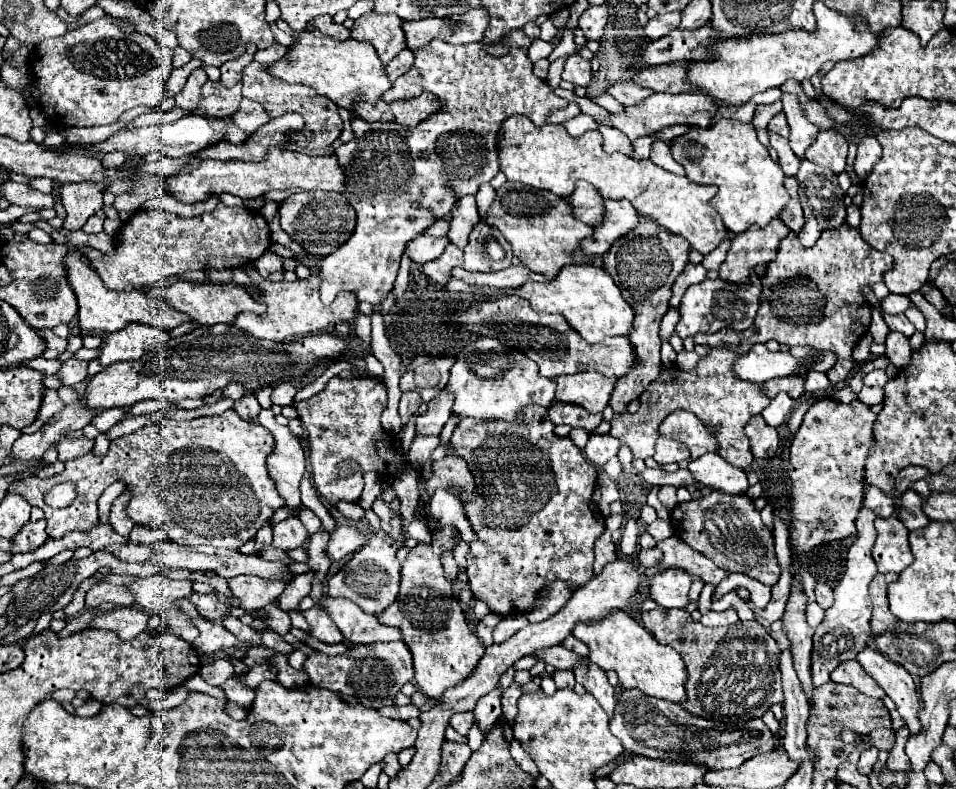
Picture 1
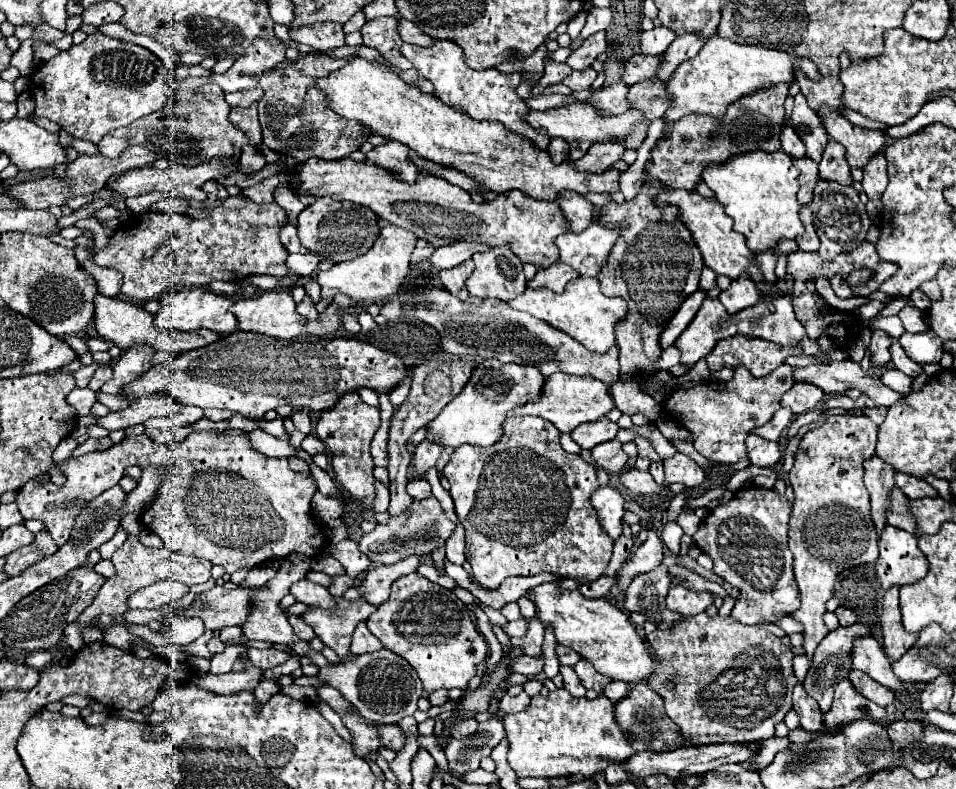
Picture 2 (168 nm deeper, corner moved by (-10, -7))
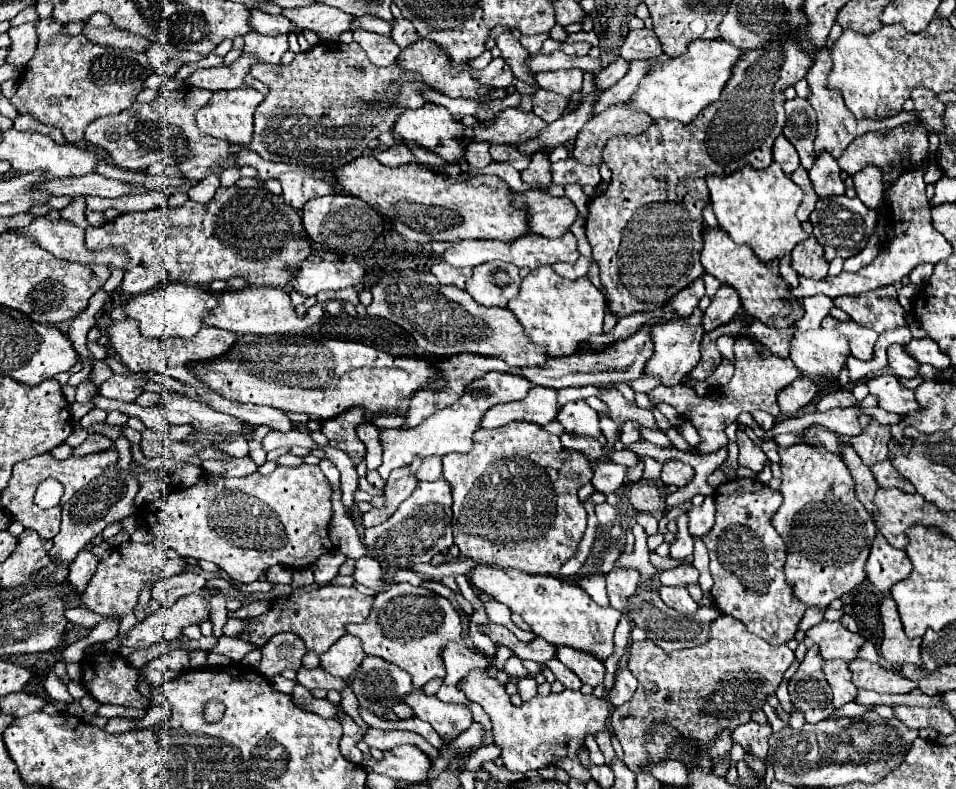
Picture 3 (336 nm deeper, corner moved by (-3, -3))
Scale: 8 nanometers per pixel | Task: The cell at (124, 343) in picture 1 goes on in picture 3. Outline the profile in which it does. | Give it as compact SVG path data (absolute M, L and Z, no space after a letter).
M147 372L113 374L105 384L99 386L99 394L105 398L133 402L143 392L145 384L147 384Z

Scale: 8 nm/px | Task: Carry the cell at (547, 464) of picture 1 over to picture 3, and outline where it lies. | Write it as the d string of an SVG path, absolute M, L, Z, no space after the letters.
M511 422L493 430L479 428L471 452L443 456L443 478L451 484L453 494L451 526L455 544L477 566L515 568L527 574L557 574L577 554L587 530L587 512L577 498L577 490L593 478L593 468L581 452L567 450L559 436L545 432L539 424Z

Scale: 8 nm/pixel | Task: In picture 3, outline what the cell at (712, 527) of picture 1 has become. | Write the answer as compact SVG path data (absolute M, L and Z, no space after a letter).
M735 478L725 484L721 484L715 490L715 526L709 534L705 534L701 540L705 542L711 558L711 576L713 576L713 600L719 606L723 614L729 614L737 620L741 620L749 632L769 640L771 644L785 644L789 638L795 636L797 624L801 616L805 614L805 606L797 602L791 594L789 584L785 582L783 564L785 564L785 542L777 534L777 530L771 524L773 514L779 510L783 502L783 496L779 490L771 490L767 484L753 480L753 478Z

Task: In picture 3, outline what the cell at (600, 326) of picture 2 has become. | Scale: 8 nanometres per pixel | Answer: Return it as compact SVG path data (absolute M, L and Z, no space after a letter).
M549 266L535 268L523 278L517 298L509 300L507 308L523 324L525 334L535 342L547 348L549 356L567 356L573 354L577 344L587 340L591 334L603 332L605 316L605 296L595 288L589 278L569 280L555 274Z

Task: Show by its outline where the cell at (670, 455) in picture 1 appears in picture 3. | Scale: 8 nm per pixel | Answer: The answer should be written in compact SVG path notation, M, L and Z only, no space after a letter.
M667 460L663 462L661 470L661 480L665 484L675 484L675 486L685 486L693 478L693 468L689 464L683 464L681 460Z

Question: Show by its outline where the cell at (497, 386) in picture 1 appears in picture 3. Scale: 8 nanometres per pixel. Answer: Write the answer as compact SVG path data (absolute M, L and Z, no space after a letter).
M487 372L485 376L469 382L457 402L453 402L451 406L447 406L443 410L437 410L433 416L423 420L419 426L409 428L409 430L383 430L381 432L383 464L379 466L381 478L387 480L391 470L401 468L405 464L411 464L413 456L427 458L427 456L445 456L449 452L473 450L473 438L471 436L479 428L485 412L497 404L525 398L529 384L531 384L529 380L525 380L523 376L515 376L511 372Z

